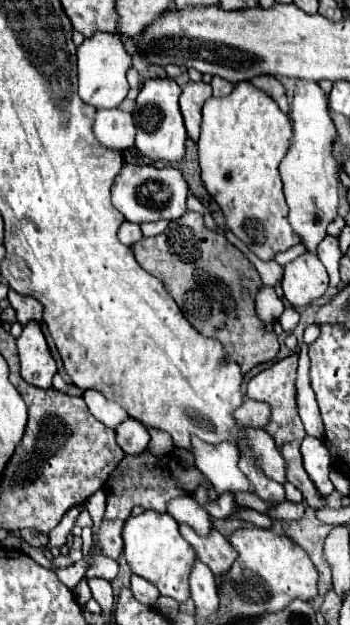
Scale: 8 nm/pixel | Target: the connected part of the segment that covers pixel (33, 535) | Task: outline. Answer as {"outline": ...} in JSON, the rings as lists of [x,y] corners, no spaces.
{"outline":[[[21,530],[21,534],[23,534],[23,538],[31,544],[31,546],[35,546],[35,548],[43,548],[47,542],[49,542],[49,538],[47,538],[47,534],[43,534],[43,532],[33,532],[33,530]]]}

